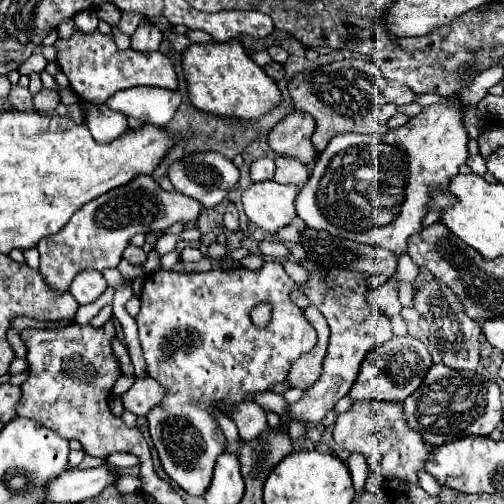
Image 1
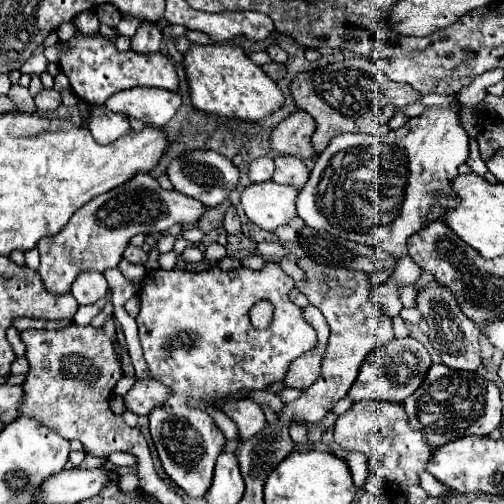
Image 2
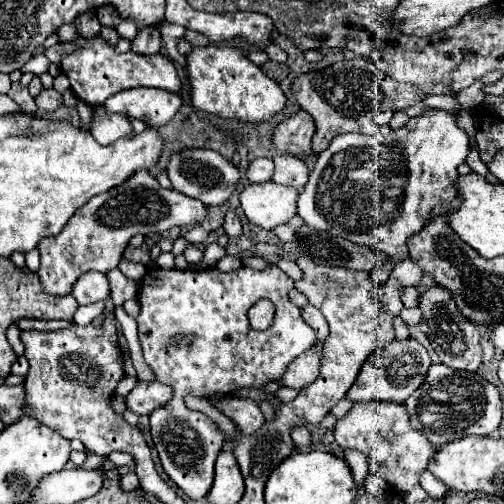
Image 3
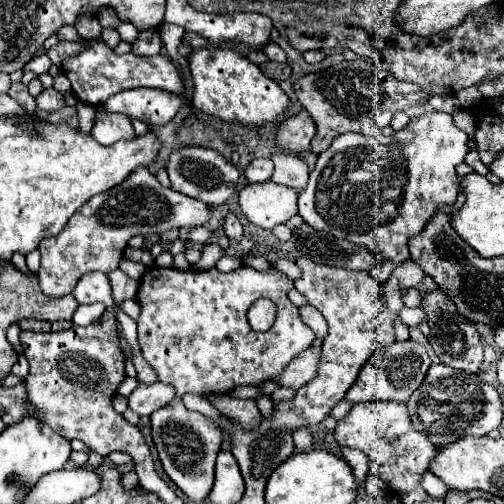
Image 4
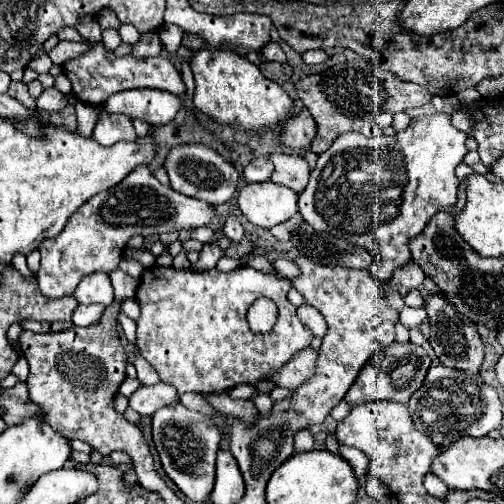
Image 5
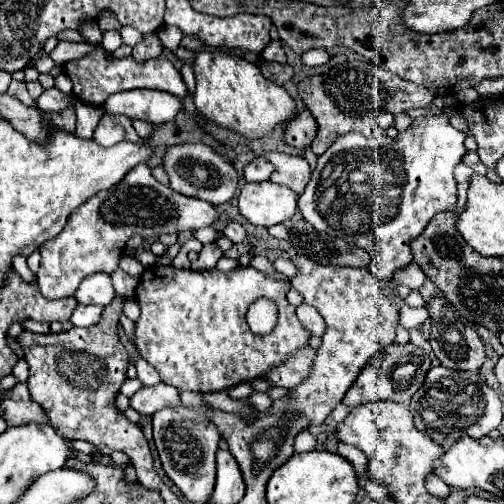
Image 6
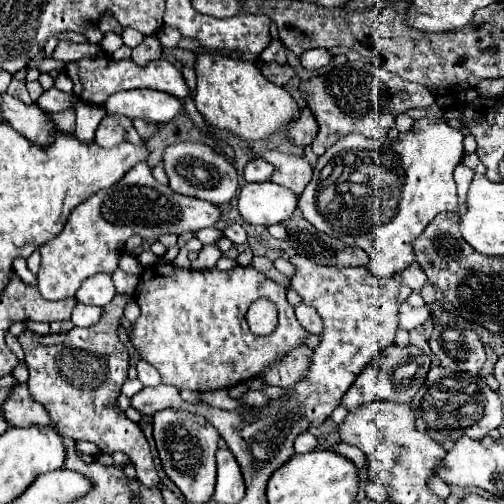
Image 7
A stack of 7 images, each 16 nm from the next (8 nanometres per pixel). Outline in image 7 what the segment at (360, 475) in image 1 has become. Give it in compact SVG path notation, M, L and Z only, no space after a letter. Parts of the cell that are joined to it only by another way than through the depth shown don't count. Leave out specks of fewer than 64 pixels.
M340 442L340 444L336 446L336 452L342 454L344 458L348 458L348 460L356 466L358 472L362 472L362 468L366 468L366 456L364 456L362 450L358 450L358 448L354 448L354 446L348 446L348 444Z

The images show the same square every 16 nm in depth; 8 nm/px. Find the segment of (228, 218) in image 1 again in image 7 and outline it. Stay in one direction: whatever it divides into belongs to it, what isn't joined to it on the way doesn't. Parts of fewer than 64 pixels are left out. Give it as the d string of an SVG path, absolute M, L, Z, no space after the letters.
M232 222L230 226L226 226L224 236L230 238L234 244L246 244L246 230L240 224L236 224L236 222Z

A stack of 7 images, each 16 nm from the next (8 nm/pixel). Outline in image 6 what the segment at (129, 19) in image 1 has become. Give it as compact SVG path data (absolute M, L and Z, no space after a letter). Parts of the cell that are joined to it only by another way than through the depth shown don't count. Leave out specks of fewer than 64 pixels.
M122 26L120 28L120 36L122 36L122 40L128 44L128 46L134 46L134 44L138 44L140 42L140 32L136 30L136 28L132 28L132 26Z

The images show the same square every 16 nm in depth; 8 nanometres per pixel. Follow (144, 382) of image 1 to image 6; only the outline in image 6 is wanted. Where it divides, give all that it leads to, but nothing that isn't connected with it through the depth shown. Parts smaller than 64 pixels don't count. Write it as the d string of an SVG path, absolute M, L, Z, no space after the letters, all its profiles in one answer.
M162 382L156 386L142 386L136 394L130 396L130 408L146 416L154 414L164 406L178 406L178 404L180 404L178 390Z

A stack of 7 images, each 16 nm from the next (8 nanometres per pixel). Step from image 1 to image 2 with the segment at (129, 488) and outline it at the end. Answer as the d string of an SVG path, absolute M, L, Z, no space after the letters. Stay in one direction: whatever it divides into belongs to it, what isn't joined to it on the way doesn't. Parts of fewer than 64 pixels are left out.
M124 474L124 476L118 478L118 488L120 488L120 492L124 492L124 494L134 492L134 490L140 488L140 480L138 480L138 476L134 476L134 474Z

